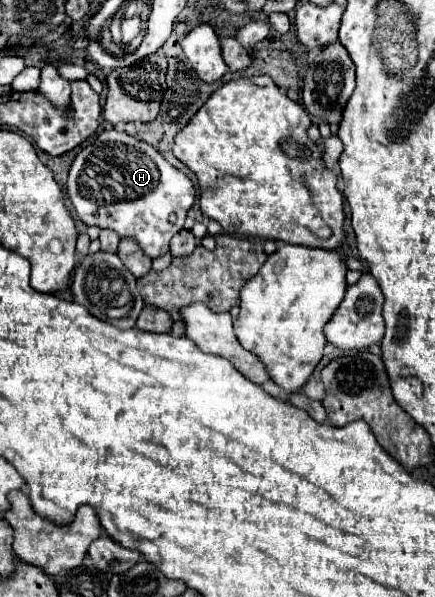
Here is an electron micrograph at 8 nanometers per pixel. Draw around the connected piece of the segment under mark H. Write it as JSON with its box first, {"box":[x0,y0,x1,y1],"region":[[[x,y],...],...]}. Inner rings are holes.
{"box":[68,129,196,259],"region":[[[104,129],[96,137],[96,141],[88,143],[72,161],[70,173],[68,173],[68,197],[80,217],[86,225],[96,225],[100,229],[112,229],[118,235],[132,235],[138,239],[144,253],[152,259],[168,253],[168,241],[172,235],[182,231],[186,211],[192,207],[196,199],[196,189],[188,175],[184,175],[180,169],[170,165],[150,143],[136,139],[124,131],[116,129]],[[176,213],[176,223],[170,223],[168,217]]]}

